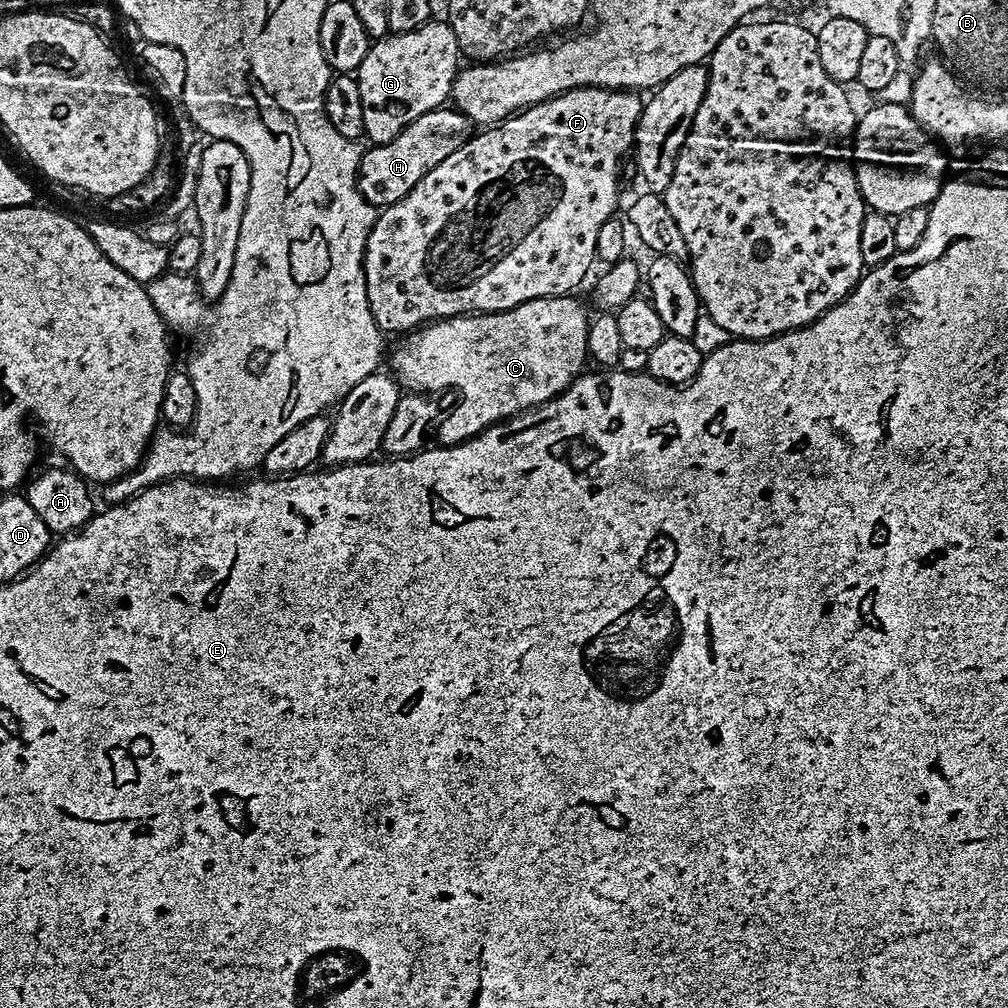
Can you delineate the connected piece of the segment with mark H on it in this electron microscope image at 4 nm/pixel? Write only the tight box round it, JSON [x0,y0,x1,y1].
[357,106,470,210]

